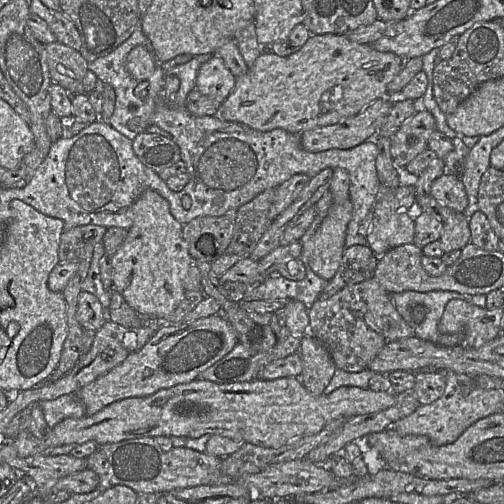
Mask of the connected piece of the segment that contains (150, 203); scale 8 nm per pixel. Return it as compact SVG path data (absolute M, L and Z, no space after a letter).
M148 189L145 190L131 205L131 207L128 210L128 215L132 219L132 225L127 231L127 236L124 239L123 243L119 246L115 254L111 258L111 264L113 269L113 275L112 275L112 288L113 290L118 291L125 301L128 303L130 307L133 308L133 310L142 317L151 318L153 321L155 321L159 325L166 325L161 324L160 320L171 313L177 308L177 306L182 302L185 294L184 289L184 280L187 276L188 269L190 265L192 264L192 259L188 252L188 245L186 241L183 238L182 230L183 225L180 224L175 220L175 218L172 216L169 208L169 203L166 199L164 199L159 193L157 193L154 190Z

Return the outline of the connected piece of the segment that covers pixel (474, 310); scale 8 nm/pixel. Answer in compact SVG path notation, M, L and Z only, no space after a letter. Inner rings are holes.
M452 299L445 306L439 331L455 334L464 330L463 347L478 348L502 333L502 317L503 308L488 310L469 301Z

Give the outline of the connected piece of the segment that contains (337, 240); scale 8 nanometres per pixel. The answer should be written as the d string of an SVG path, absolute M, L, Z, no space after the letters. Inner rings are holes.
M341 168L335 169L329 188L332 204L314 236L314 249L308 264L316 275L326 281L329 281L337 272L345 250L346 231L353 213L349 184L348 172Z

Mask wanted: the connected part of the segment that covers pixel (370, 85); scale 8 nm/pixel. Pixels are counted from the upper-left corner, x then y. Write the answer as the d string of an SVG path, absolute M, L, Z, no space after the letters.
M345 34L310 35L298 51L285 57L263 50L247 72L236 77L233 90L214 116L258 131L281 128L296 134L338 124L357 115L373 101L385 97L388 84L400 73L405 61L392 52L380 52L370 44L352 42Z

